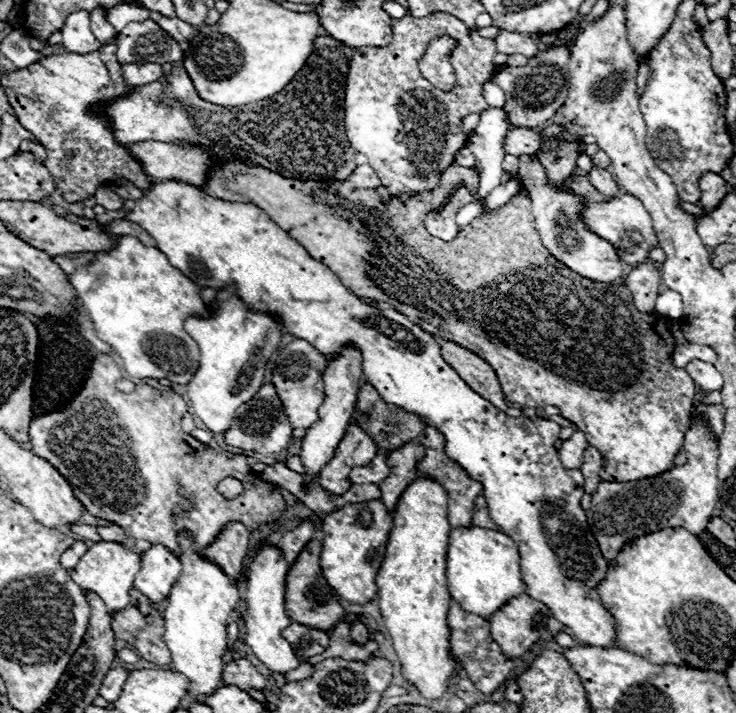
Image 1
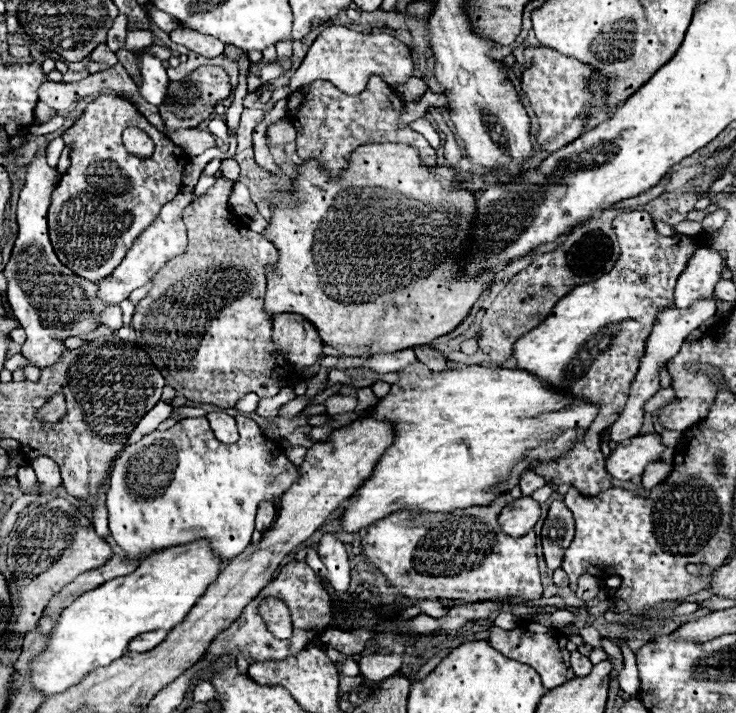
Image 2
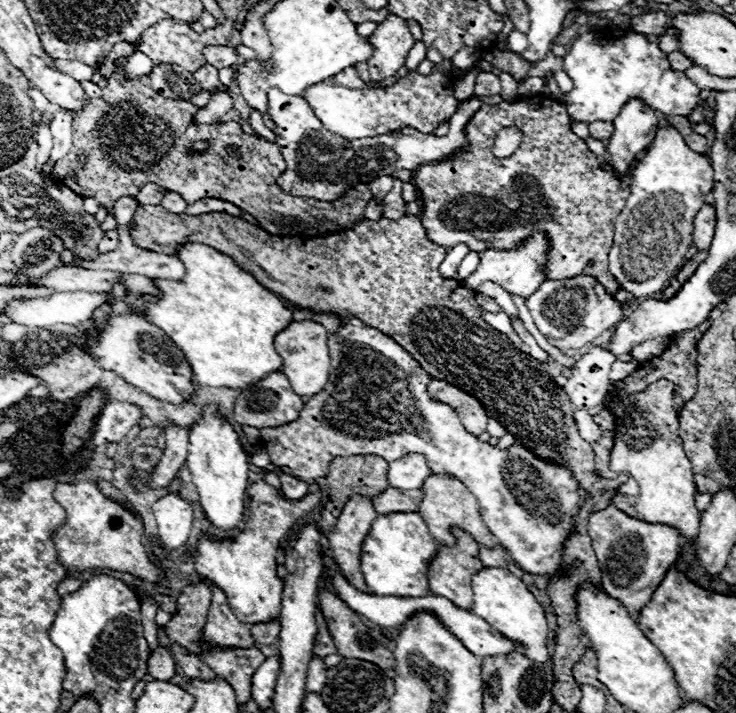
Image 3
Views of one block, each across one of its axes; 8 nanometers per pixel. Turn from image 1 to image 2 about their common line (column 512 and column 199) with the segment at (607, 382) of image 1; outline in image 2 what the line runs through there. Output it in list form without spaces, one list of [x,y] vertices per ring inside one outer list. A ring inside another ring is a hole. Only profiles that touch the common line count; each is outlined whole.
[[[216,178],[206,194],[184,208],[182,218],[188,228],[186,254],[172,258],[152,278],[152,288],[136,304],[132,318],[138,346],[150,356],[156,368],[160,368],[168,386],[192,402],[214,404],[220,408],[232,408],[248,392],[254,392],[260,398],[276,396],[280,392],[280,378],[288,378],[294,370],[272,344],[272,316],[264,312],[268,284],[266,266],[278,262],[278,252],[272,242],[252,232],[244,220],[228,208],[232,184],[234,182],[226,178]]]

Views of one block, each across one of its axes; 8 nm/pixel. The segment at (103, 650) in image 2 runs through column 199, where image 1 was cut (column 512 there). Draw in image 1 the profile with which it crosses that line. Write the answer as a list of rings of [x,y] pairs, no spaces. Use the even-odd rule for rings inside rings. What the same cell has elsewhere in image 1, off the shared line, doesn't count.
[[[456,528],[450,534],[450,546],[446,552],[446,578],[452,598],[466,612],[478,614],[490,620],[508,600],[518,598],[526,592],[520,570],[520,554],[512,538],[504,532],[494,532],[486,528]]]

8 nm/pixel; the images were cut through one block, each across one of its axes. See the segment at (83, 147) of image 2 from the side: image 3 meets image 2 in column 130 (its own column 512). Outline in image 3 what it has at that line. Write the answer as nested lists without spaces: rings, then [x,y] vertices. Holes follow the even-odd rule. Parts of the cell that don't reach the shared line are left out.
[[[544,94],[516,98],[514,102],[500,102],[496,106],[484,104],[466,126],[468,146],[464,150],[444,162],[414,170],[414,184],[424,204],[420,220],[428,238],[444,248],[466,244],[474,252],[484,252],[488,248],[508,250],[532,232],[546,232],[552,244],[546,268],[548,278],[560,280],[576,274],[590,274],[596,276],[610,294],[616,294],[618,284],[608,268],[608,252],[612,248],[614,218],[622,212],[630,188],[614,172],[604,172],[600,168],[596,154],[570,130],[568,120],[566,106]],[[508,126],[516,126],[522,132],[522,144],[510,158],[496,158],[492,156],[494,138]]]

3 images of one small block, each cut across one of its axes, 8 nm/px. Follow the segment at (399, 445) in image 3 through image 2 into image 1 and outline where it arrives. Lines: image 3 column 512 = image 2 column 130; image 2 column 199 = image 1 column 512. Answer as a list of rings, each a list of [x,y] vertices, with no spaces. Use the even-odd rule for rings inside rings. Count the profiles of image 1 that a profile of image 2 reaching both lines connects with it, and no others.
[[[166,180],[156,182],[140,200],[126,202],[122,210],[126,212],[126,220],[136,222],[150,232],[158,242],[158,248],[168,256],[170,264],[182,270],[198,286],[226,288],[234,284],[236,294],[250,310],[276,314],[286,328],[284,332],[310,342],[326,358],[338,358],[348,344],[356,344],[362,354],[362,376],[376,388],[382,400],[404,412],[422,416],[428,426],[442,432],[446,456],[450,456],[470,478],[484,486],[482,496],[488,502],[490,518],[520,548],[522,576],[528,586],[526,594],[546,604],[560,624],[574,630],[574,638],[578,642],[598,648],[612,648],[616,644],[616,620],[604,608],[598,594],[598,584],[608,572],[608,560],[602,556],[596,538],[588,528],[586,512],[580,506],[580,498],[584,494],[582,472],[578,468],[566,470],[560,462],[560,454],[554,446],[560,438],[560,426],[556,422],[538,416],[510,418],[494,408],[488,400],[468,388],[454,368],[444,362],[440,346],[432,334],[392,308],[380,310],[364,304],[358,296],[344,288],[324,264],[312,260],[308,252],[288,236],[288,232],[284,232],[254,204],[224,202],[220,198],[206,196],[206,192],[196,186]]]

